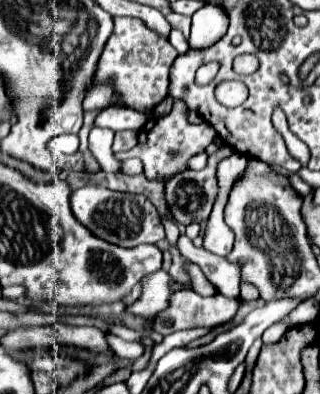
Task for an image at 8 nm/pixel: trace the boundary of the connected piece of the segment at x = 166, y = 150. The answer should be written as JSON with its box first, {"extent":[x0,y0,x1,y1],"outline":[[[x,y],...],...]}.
{"extent":[115,101,217,181],"outline":[[[174,101],[173,109],[169,115],[165,117],[153,117],[145,123],[145,127],[141,127],[139,131],[139,143],[127,151],[127,153],[115,153],[117,161],[125,161],[129,157],[139,157],[143,161],[145,167],[145,175],[147,179],[159,179],[159,181],[167,181],[171,179],[175,173],[183,171],[187,161],[205,151],[205,147],[211,143],[211,139],[217,137],[217,133],[213,131],[213,127],[209,127],[209,123],[201,123],[201,125],[191,125],[187,121],[185,115],[187,107],[181,101]]]}

